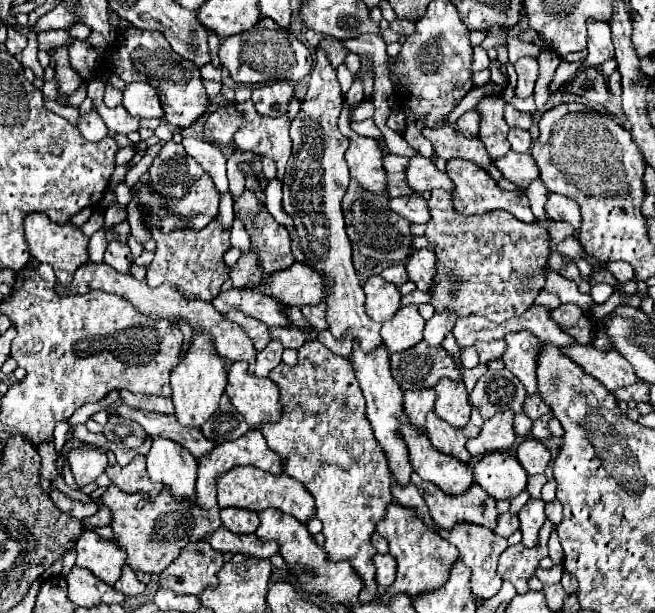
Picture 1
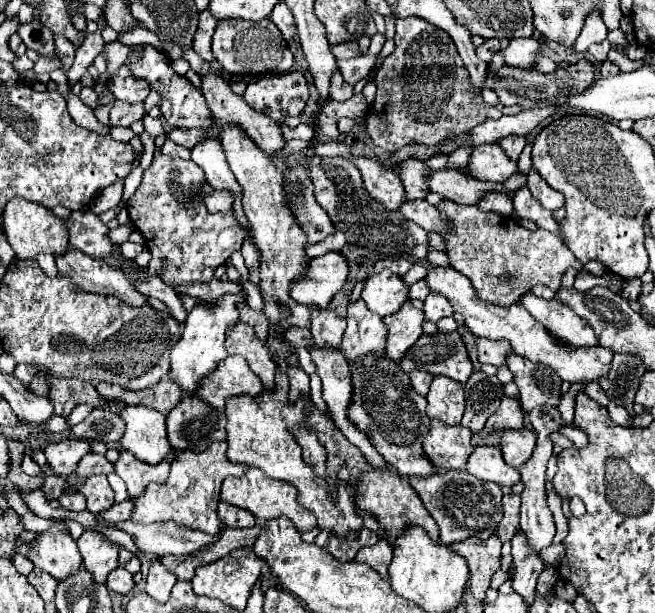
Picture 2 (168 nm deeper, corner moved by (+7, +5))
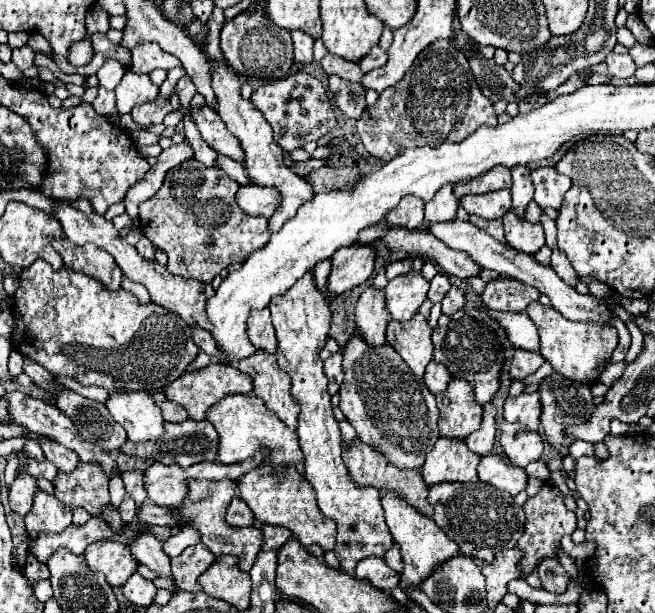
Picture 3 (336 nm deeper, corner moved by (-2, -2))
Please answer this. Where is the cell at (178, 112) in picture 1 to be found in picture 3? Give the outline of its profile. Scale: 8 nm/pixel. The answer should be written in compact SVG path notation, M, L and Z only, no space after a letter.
M208 105L190 109L190 117L196 123L200 135L204 141L216 149L220 155L226 155L236 161L244 161L244 151L240 151L240 143L236 143L236 137L224 127L222 119L216 115L216 111Z

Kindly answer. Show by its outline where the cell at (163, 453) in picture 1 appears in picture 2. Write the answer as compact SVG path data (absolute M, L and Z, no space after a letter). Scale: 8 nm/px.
M125 406L119 416L125 422L121 446L147 464L157 464L171 452L165 416L149 406Z

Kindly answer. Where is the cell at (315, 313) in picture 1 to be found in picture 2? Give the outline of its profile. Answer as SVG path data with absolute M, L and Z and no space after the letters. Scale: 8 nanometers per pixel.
M315 308L315 316L311 316L309 330L319 350L339 350L341 348L345 324L343 324L343 318L339 318L333 310Z

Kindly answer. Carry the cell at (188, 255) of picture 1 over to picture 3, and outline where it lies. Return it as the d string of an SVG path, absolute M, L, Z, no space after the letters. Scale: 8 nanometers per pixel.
M188 159L164 177L160 191L140 205L142 233L168 255L166 269L180 277L210 283L232 263L244 263L248 255L268 243L268 223L264 217L244 215L234 195L238 183L218 167L204 167Z

